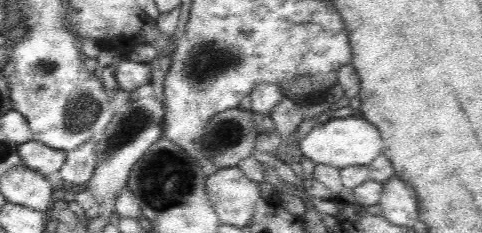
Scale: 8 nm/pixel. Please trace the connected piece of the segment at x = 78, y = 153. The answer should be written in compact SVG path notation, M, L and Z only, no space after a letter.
M95 143L83 144L66 153L65 162L60 168L62 182L67 182L69 186L75 184L75 190L79 190L79 184L81 189L85 187L95 168Z

